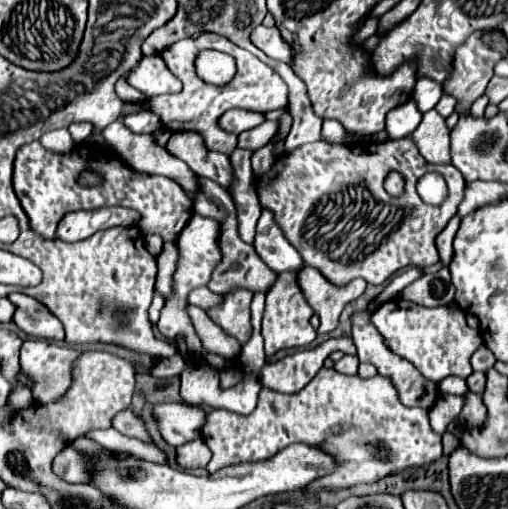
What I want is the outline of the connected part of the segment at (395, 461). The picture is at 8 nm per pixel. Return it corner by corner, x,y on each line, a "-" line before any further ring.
321,367
319,373
299,393
293,395
263,387
259,393
259,405
251,415
237,415
227,409
213,409
205,421
205,429
201,429
201,435
213,453
211,461
207,463
209,473
237,463
271,459
275,453
279,453
279,449
293,443
307,443
311,447
323,449
323,453
333,457
335,471
317,479
317,483
309,483
301,491
341,491
353,485
379,481
387,475
401,473
407,467
425,465
441,457
441,437
433,433
427,411
405,407
399,401
397,387
389,377
375,375
371,379
363,379
359,375
343,375
327,367

